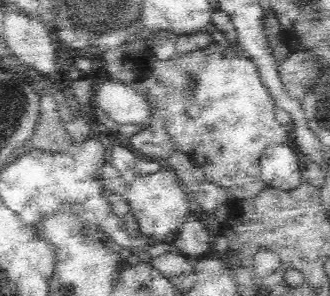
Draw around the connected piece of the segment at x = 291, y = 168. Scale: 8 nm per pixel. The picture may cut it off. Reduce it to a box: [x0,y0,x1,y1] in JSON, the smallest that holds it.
[260,145,302,191]

